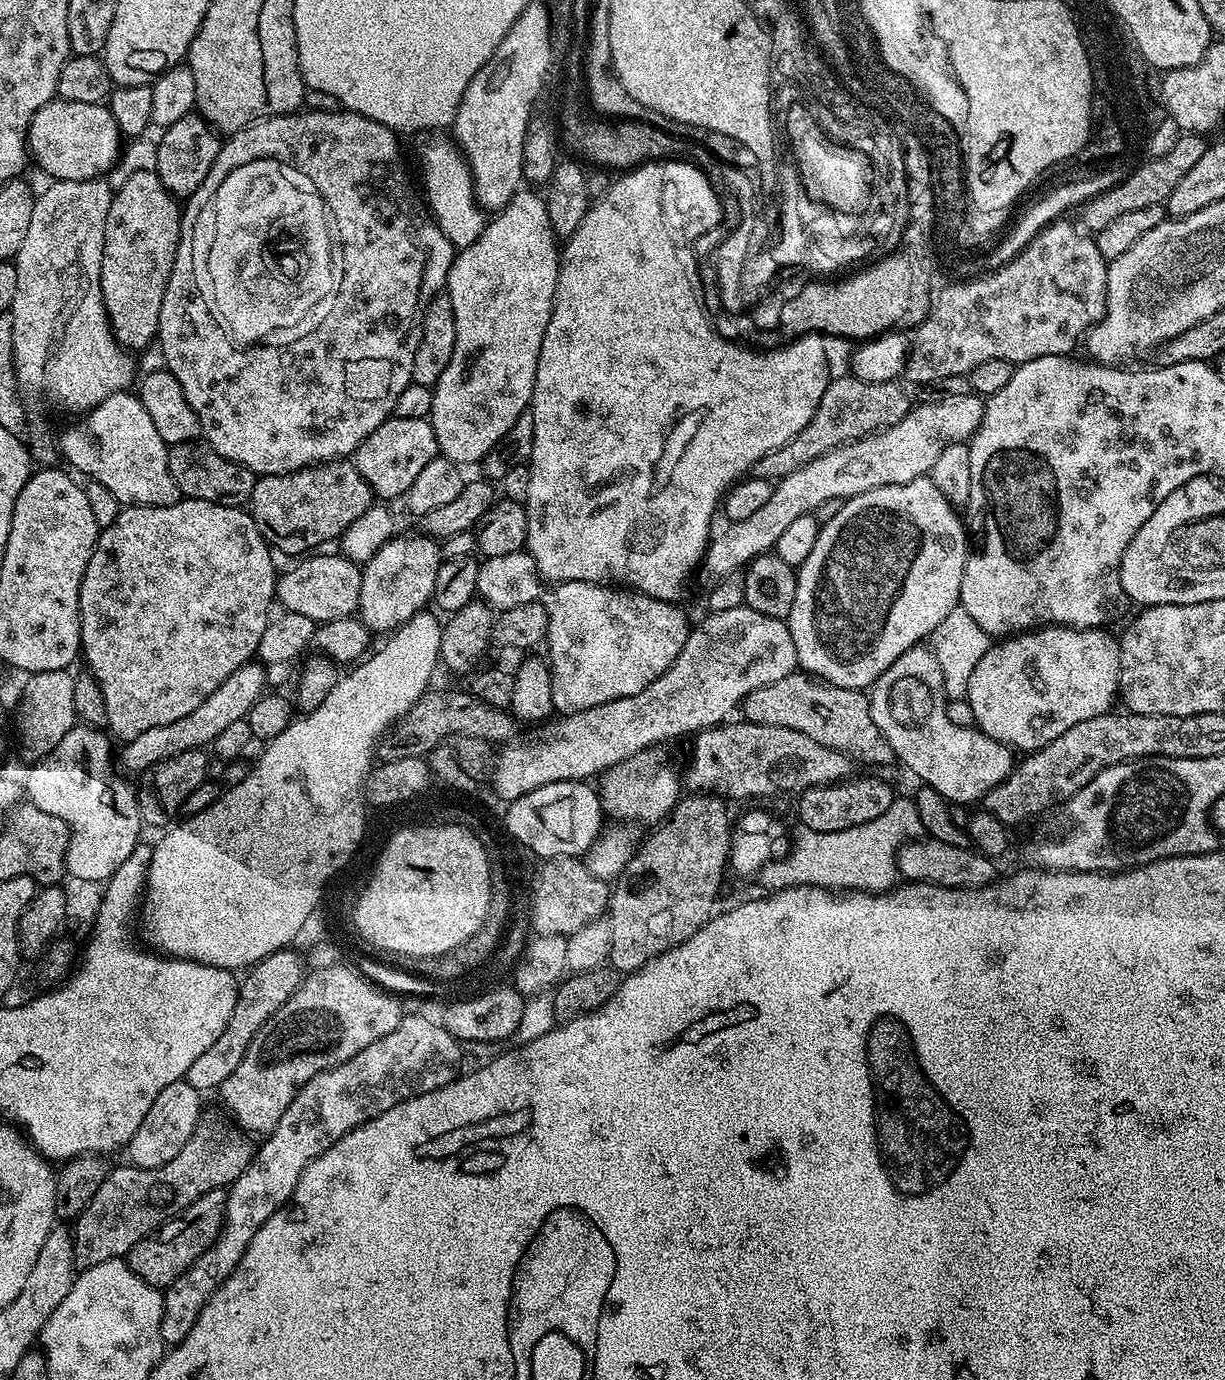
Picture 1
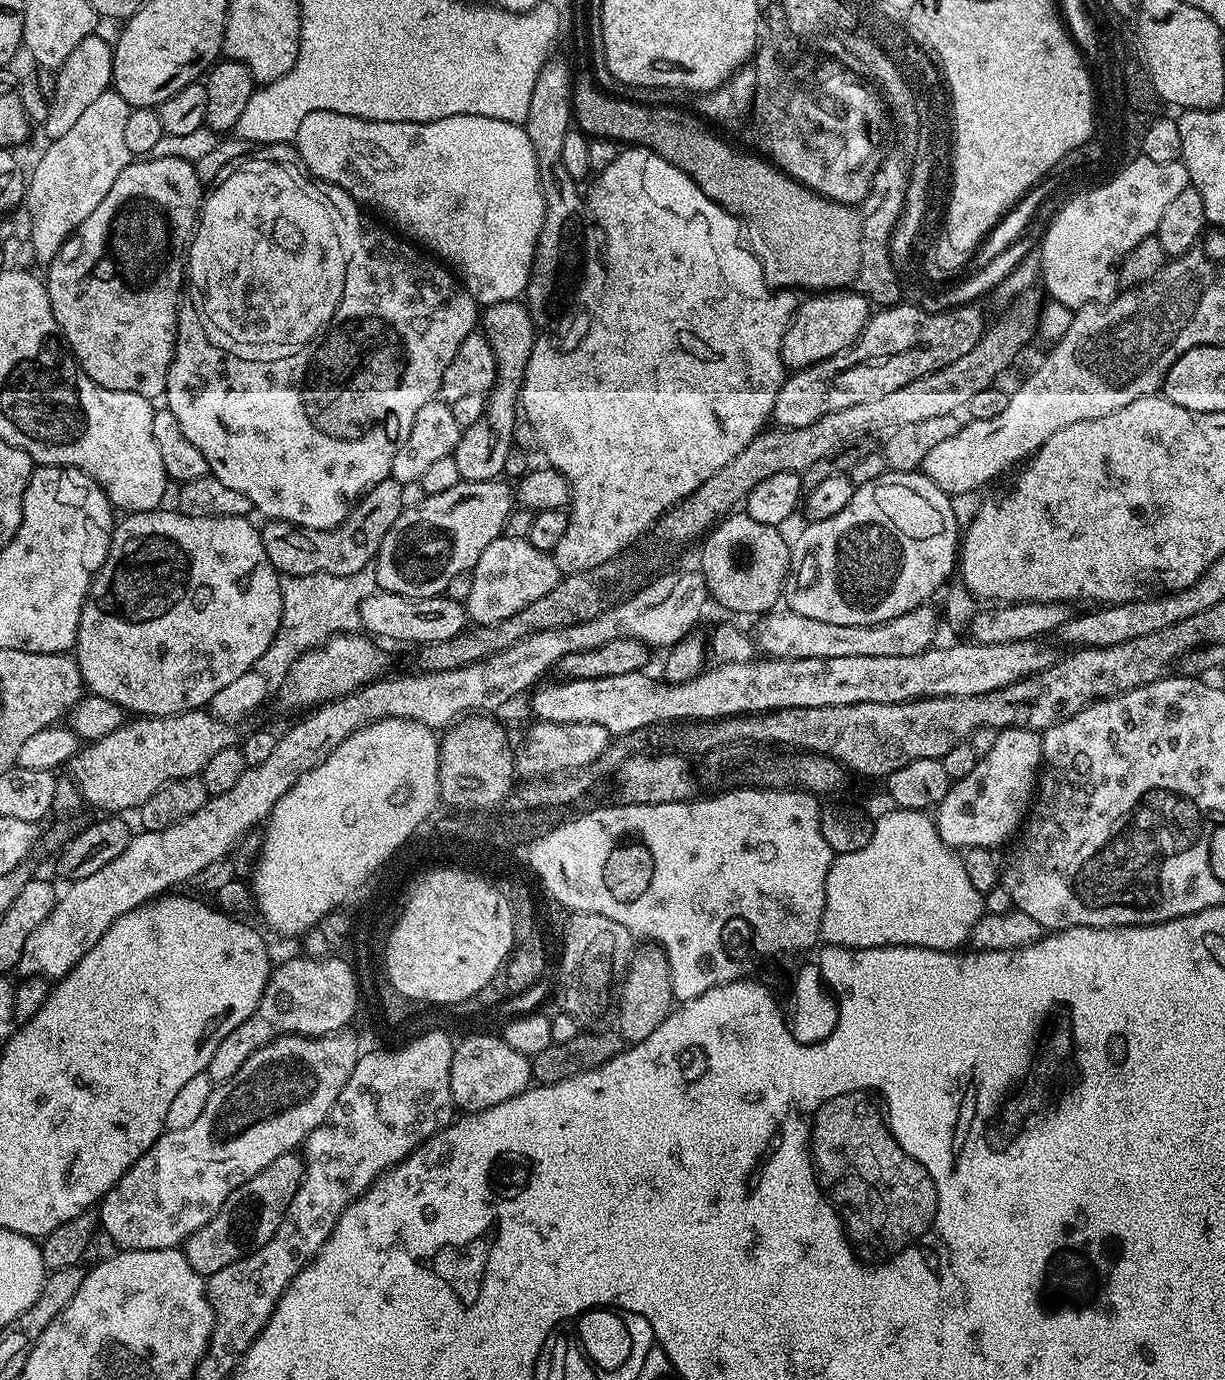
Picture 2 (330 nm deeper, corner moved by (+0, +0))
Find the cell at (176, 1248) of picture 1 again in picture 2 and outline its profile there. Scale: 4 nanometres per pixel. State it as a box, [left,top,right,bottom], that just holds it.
[182,1152,304,1278]

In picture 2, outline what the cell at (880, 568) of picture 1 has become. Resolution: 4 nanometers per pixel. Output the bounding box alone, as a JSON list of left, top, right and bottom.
[782,470,958,626]

